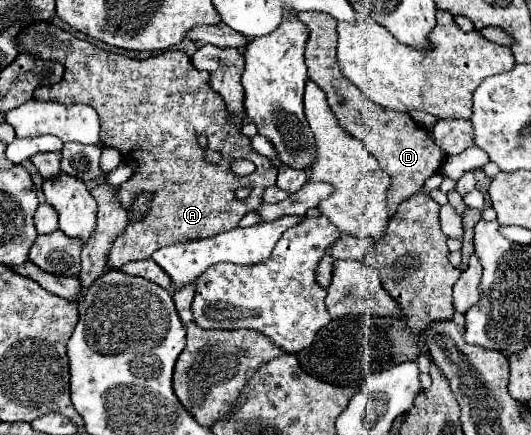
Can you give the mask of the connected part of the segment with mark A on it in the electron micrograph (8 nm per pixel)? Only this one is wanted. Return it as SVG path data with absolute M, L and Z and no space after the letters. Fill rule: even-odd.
M50 21L26 25L16 37L16 47L18 53L60 61L64 65L60 83L34 89L36 101L92 105L100 117L100 147L118 149L122 159L136 161L132 177L116 189L118 203L128 215L132 213L136 197L154 193L146 215L140 221L128 219L126 231L114 239L108 253L110 269L120 269L128 261L148 259L156 249L178 241L214 237L234 229L246 213L262 203L264 189L276 185L278 169L268 157L258 155L250 147L250 137L240 131L246 115L242 113L228 121L230 113L222 95L210 89L210 73L194 69L184 51L166 51L148 59L130 59L98 49L98 45L78 39L74 33ZM200 135L206 135L206 147L210 151L222 155L218 163L206 159L206 149L198 143ZM242 157L256 165L252 175L238 177L230 171L230 163ZM238 187L252 187L250 199L234 199Z

